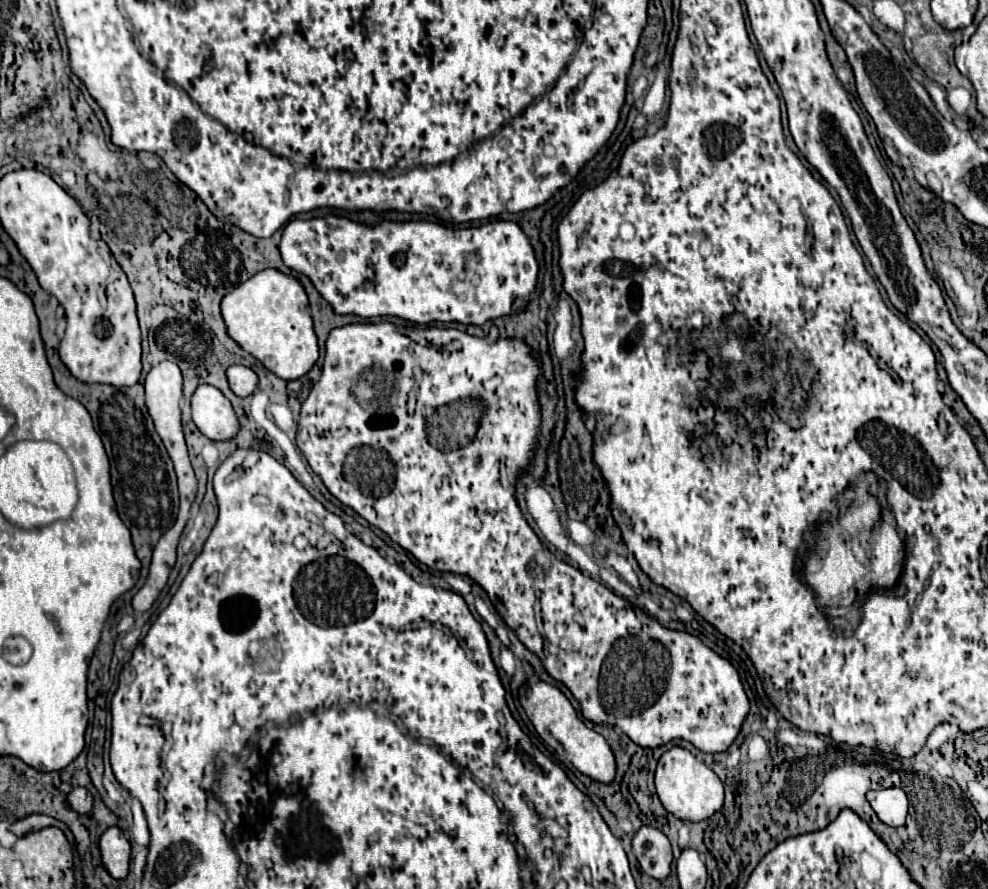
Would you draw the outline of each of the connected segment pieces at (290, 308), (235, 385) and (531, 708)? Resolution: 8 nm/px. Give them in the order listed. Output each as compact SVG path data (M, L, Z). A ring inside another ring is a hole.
M274 268L262 270L226 294L220 310L228 336L278 378L298 380L316 364L318 340L308 312L308 296L296 278Z
M230 366L226 370L226 378L228 378L230 390L240 398L254 394L254 390L258 386L258 376L246 366Z
M544 682L528 686L528 696L520 696L520 704L524 706L530 722L534 724L536 732L542 736L546 744L550 744L560 756L570 760L584 776L590 776L592 780L600 784L610 784L616 778L616 762L614 754L608 746L608 742L594 730L586 728L584 722L576 716L574 706L570 700L556 688Z

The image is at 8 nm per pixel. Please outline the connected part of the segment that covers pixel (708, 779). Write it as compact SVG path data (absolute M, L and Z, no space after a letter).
M680 746L670 748L662 754L656 768L656 792L662 806L680 820L700 822L718 812L724 804L724 786L720 778L696 756Z

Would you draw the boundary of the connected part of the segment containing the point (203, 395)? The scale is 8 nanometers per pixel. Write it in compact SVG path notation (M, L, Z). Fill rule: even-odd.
M200 384L192 394L192 422L210 440L230 440L238 434L232 404L210 384Z

